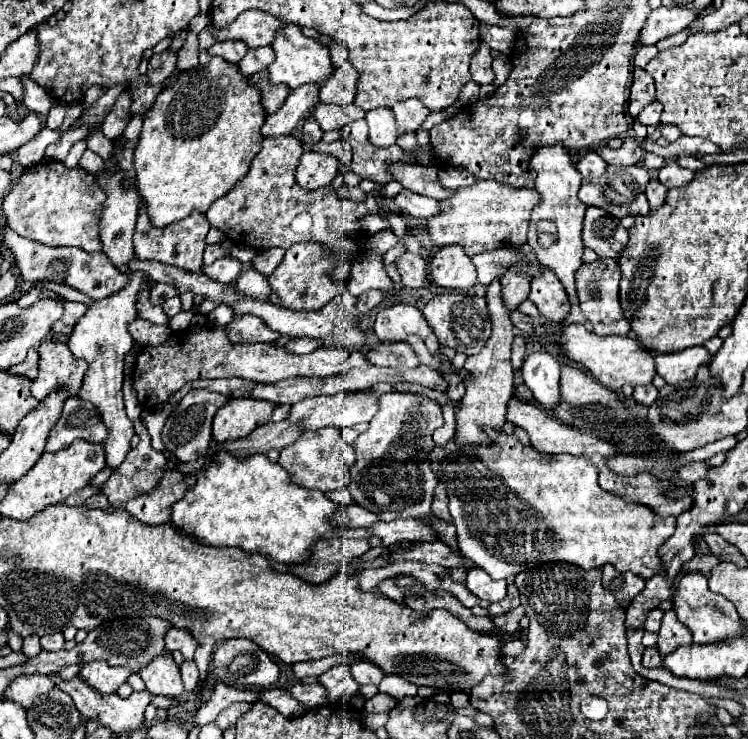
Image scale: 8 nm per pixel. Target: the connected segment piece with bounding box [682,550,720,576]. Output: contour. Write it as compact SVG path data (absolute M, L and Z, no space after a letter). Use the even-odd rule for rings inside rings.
M708 550L708 552L698 552L698 554L696 554L690 562L686 562L682 568L690 570L690 572L702 572L704 576L708 576L710 570L712 570L712 566L716 566L716 564L720 564L720 558L716 558L716 556Z

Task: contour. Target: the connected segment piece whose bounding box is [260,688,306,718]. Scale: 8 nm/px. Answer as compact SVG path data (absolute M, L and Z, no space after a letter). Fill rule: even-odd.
M274 688L272 690L264 690L260 700L270 704L270 706L274 706L286 718L296 718L296 716L302 716L306 712L306 706L296 702L296 698L292 698L286 690L280 690L280 688L278 690L274 690Z

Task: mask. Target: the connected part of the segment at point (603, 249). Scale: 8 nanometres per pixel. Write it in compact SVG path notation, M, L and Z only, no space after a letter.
M592 206L586 210L582 240L584 240L586 248L592 248L598 254L598 258L620 258L620 254L628 242L628 230L622 226L622 222L618 218L612 220L612 216L606 210Z

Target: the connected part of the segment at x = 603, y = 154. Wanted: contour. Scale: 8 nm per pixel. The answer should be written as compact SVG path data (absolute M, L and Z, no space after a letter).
M626 138L622 148L618 150L602 146L602 148L596 148L596 152L600 154L600 158L604 158L608 164L614 164L614 166L632 166L632 164L638 164L644 156L644 150L638 138Z

